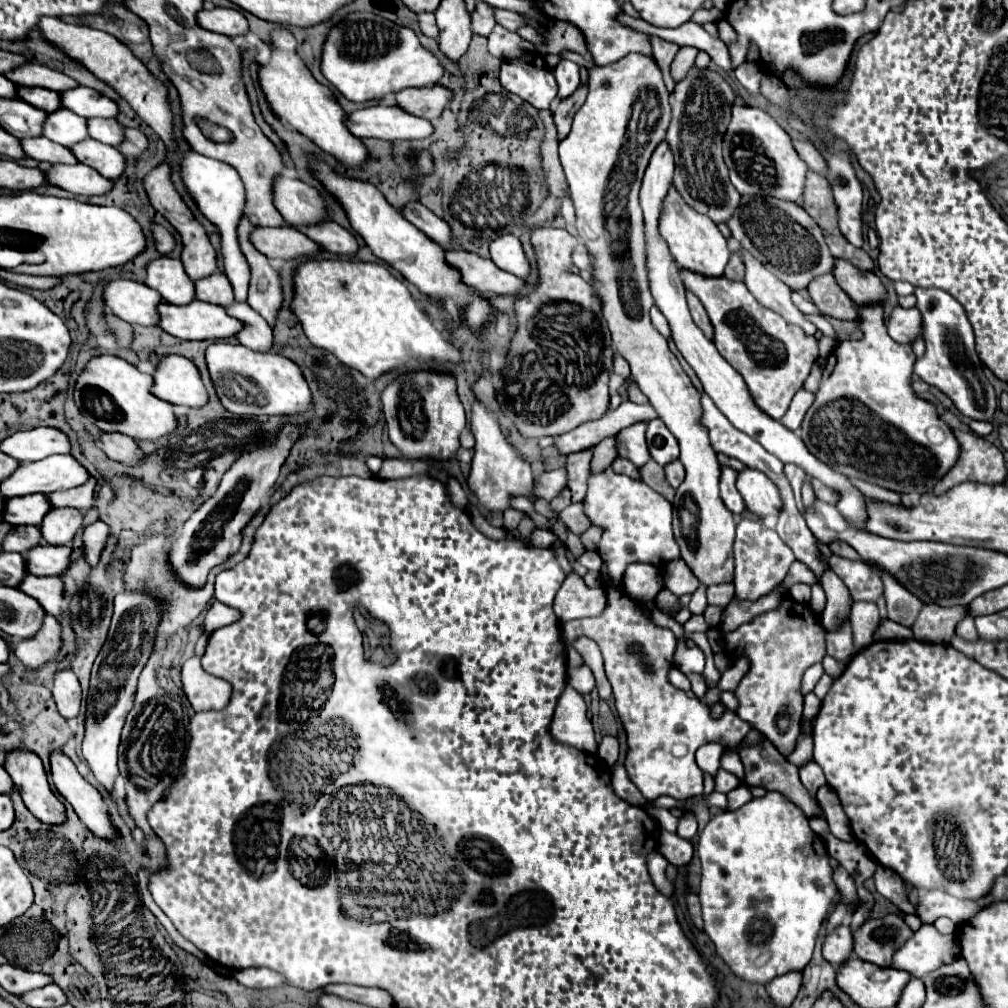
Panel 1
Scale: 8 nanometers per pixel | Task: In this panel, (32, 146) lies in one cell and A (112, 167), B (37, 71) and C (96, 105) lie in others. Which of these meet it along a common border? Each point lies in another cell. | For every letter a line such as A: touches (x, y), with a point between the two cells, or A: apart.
A: touches (75, 155)
B: apart
C: apart

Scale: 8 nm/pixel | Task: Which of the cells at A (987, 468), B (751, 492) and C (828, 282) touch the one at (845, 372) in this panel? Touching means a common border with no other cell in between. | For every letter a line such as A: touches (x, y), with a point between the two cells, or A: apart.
A: touches (956, 461)
B: apart
C: touches (859, 314)

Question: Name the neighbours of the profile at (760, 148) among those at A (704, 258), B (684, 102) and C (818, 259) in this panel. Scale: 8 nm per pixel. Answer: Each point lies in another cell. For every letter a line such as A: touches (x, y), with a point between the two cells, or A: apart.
A: apart
B: touches (723, 156)
C: touches (775, 197)

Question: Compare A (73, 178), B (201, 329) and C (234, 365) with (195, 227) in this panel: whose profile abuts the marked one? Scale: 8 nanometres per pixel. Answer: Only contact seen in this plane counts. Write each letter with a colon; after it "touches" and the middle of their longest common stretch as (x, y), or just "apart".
A: apart
B: apart
C: apart

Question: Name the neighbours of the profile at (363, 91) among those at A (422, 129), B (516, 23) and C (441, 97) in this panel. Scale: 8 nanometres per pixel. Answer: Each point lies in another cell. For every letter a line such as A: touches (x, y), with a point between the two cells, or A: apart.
A: touches (372, 102)
B: apart
C: touches (416, 87)

